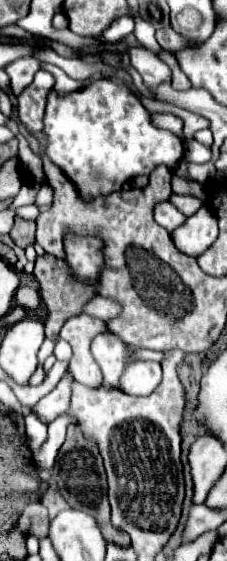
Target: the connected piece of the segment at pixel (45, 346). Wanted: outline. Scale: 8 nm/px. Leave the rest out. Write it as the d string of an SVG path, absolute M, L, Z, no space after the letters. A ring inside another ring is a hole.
M45 337L40 350L38 352L38 364L44 364L45 360L53 354L55 347L55 340L52 338Z

